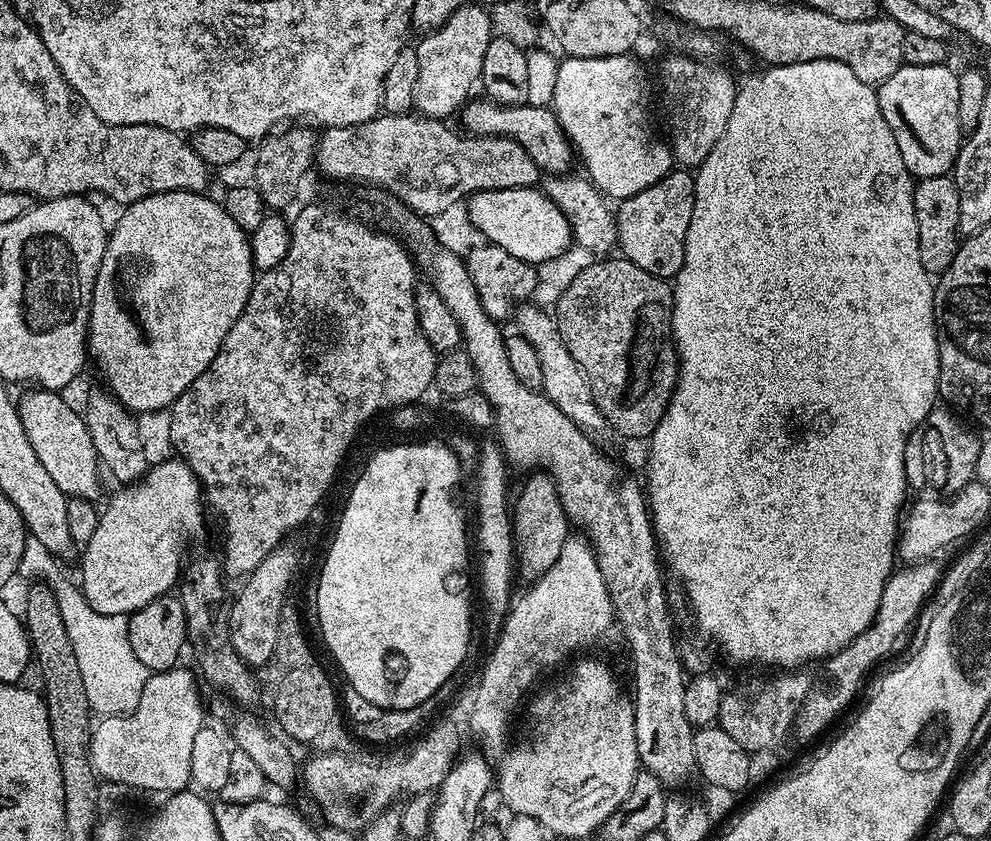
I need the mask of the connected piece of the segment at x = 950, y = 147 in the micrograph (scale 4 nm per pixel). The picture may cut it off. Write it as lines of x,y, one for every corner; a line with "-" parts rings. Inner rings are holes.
903,63
899,70
890,74
890,78
876,88
882,118
886,118
886,126
894,130
894,142
898,142
898,150
902,150
902,162
906,162
906,170
916,178
949,175
956,155
960,153
962,129
958,118
958,76
948,67
947,63
938,66
910,66

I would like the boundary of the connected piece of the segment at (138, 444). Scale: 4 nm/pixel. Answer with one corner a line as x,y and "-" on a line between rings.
96,388
88,396
88,405
82,408
86,422
86,430
90,430
90,442
94,442
96,457
101,465
117,481
117,485
134,484
144,479
144,473
150,467
148,452
144,449
144,440
140,437
140,428
136,425
137,417
129,412
117,396
105,390

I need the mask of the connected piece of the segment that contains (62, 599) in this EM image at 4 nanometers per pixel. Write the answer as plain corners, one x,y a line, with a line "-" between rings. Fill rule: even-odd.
33,536
24,542
23,554
17,573
29,580
39,580
54,594
61,611
63,626
74,646
75,657
86,687
87,700
99,715
124,715
132,712
142,696
142,689
149,678
146,666
130,647
128,616
101,614
94,610
79,585
60,570
61,564
49,554
46,546

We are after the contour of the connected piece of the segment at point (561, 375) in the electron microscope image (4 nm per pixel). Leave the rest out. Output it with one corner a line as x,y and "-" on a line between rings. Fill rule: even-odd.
528,302
517,307
520,309
516,312
515,331
522,338
526,338
526,342
530,342
530,346
534,346
534,350
538,353
542,366
542,391
545,398
554,402
554,406
558,406
558,410
562,410
562,414
566,414
566,418
570,418
570,422
577,424
583,432
593,438
600,438
603,432
609,431
609,427
602,410
598,410
594,402
594,394
586,378
586,370
582,370
582,366
574,362
574,354
566,350
566,342
562,342
562,334
558,330
555,319
532,304
534,303

